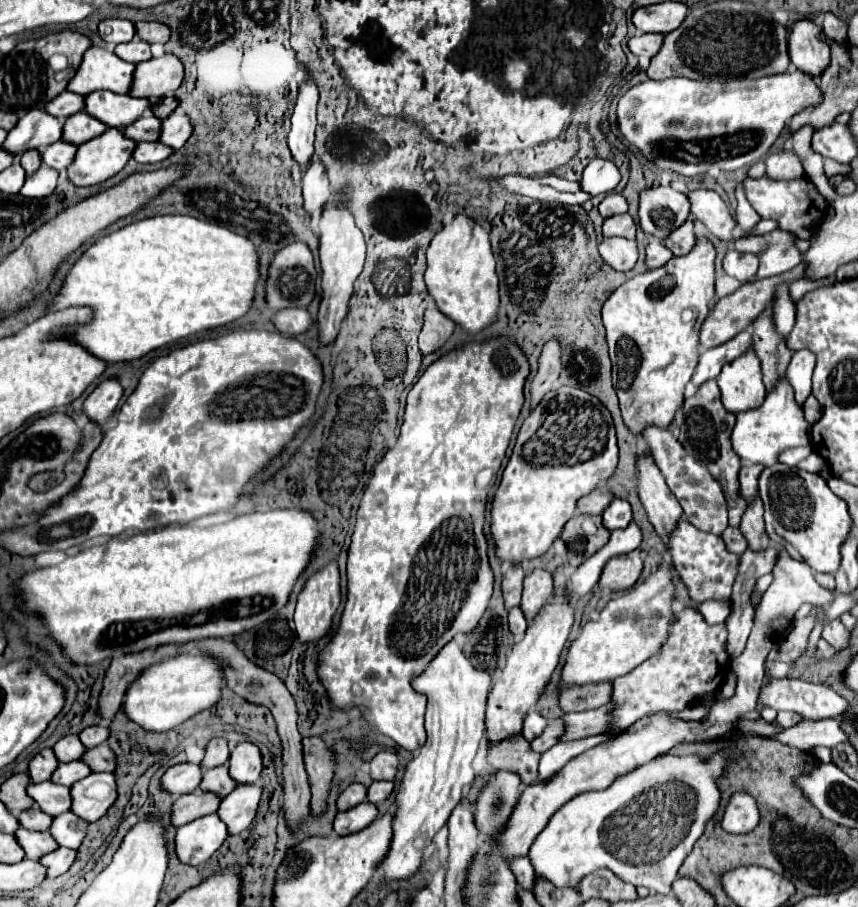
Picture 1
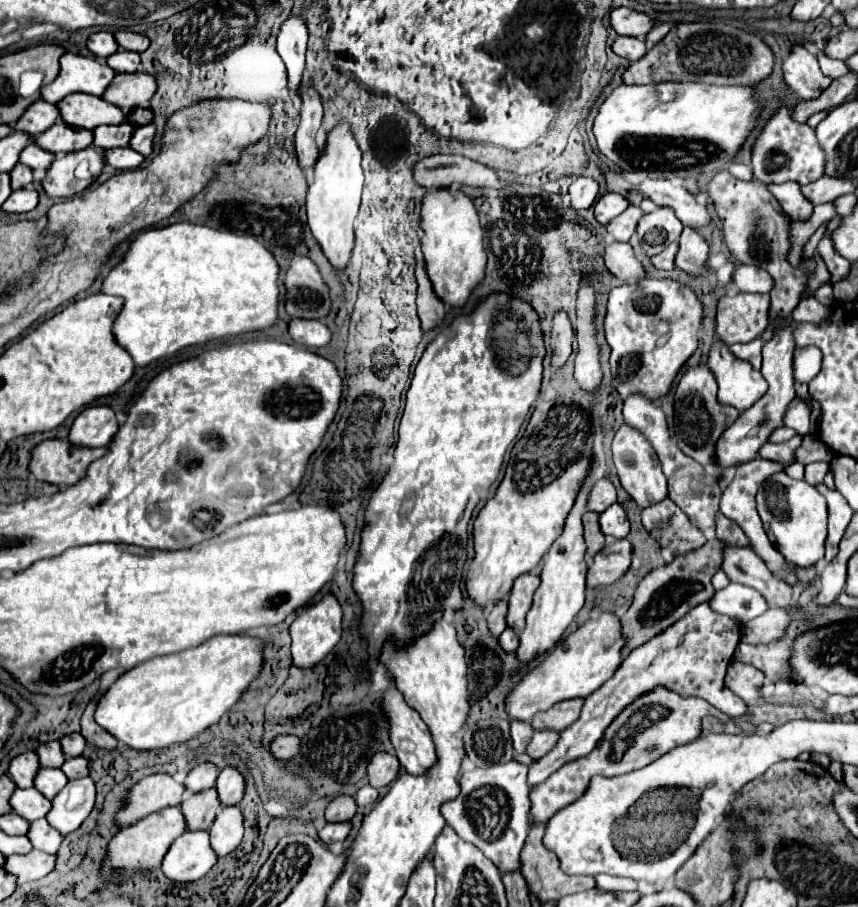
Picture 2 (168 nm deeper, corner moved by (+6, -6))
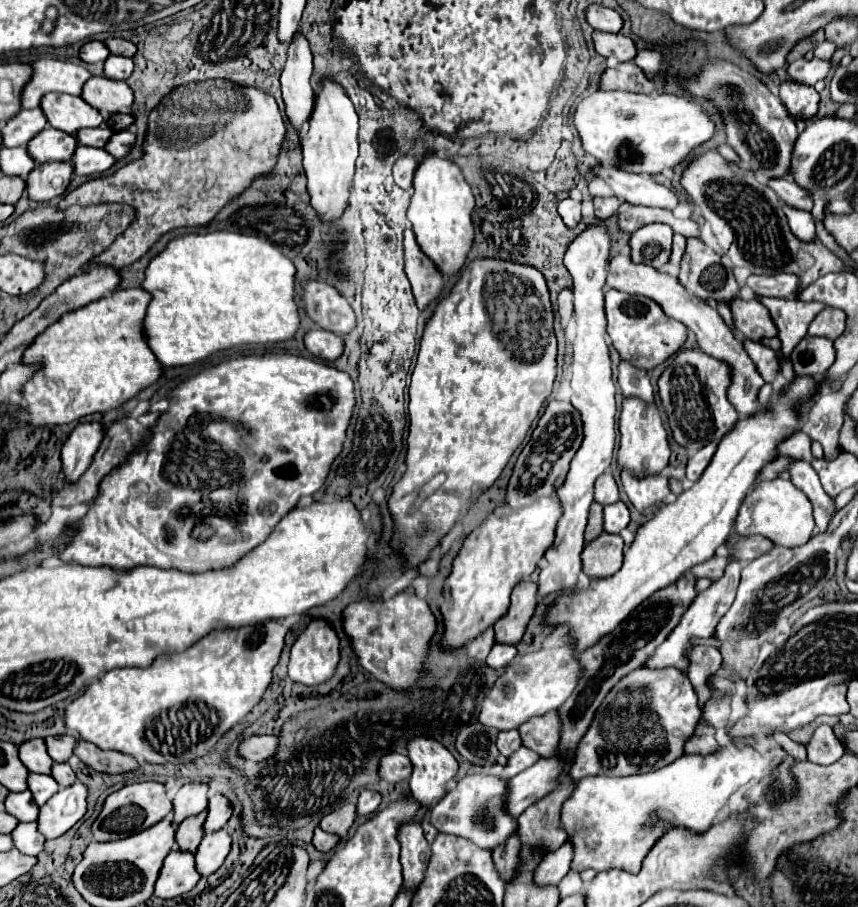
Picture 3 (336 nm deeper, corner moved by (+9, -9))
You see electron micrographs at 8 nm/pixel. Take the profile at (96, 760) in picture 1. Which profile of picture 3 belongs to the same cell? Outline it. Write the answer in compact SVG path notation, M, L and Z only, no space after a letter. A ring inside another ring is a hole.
M54 763L50 775L56 779L56 783L60 787L68 787L68 785L72 785L76 781L76 773L72 771L72 767L68 763Z

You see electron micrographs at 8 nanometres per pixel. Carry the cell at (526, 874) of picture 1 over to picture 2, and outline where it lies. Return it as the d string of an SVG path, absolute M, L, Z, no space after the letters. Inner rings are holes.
M519 762L475 768L461 776L459 796L447 800L441 806L441 814L447 820L447 824L463 840L477 846L499 868L501 874L515 872L521 868L519 852L525 844L531 824L529 786L527 782L523 782L523 774L527 774L527 768Z

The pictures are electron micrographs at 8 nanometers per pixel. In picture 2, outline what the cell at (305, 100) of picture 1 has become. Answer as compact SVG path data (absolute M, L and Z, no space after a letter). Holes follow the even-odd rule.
M289 16L287 20L281 22L277 36L277 52L287 66L289 90L295 96L305 70L305 48L307 48L307 26L301 16Z

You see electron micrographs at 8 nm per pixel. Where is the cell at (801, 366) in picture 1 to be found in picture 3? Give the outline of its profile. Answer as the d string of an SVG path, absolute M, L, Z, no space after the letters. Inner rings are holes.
M804 337L792 351L792 365L796 375L822 377L834 363L834 345L822 337Z

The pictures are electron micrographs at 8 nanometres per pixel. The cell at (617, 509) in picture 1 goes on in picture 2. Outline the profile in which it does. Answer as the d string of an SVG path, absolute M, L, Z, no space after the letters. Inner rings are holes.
M611 504L601 514L601 530L605 536L611 538L625 538L629 534L629 520L619 504Z

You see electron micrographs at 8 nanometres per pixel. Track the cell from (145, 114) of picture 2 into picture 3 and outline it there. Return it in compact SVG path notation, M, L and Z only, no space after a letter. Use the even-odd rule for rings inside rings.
M112 115L112 117L106 121L106 125L108 125L112 131L128 129L132 123L134 123L134 117L132 117L132 115Z

